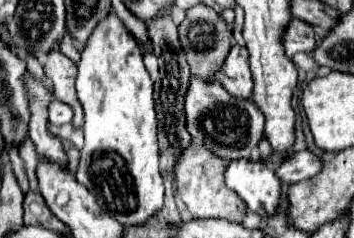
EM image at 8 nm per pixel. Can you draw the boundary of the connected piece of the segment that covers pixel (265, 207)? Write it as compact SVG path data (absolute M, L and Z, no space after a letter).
M234 159L228 163L224 175L226 185L242 197L250 211L258 215L274 213L280 197L280 181L262 161Z

